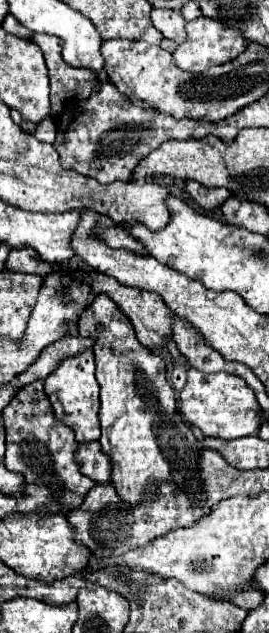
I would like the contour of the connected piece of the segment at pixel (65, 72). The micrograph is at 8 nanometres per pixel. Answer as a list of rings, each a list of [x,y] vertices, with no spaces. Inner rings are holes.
[[[35,33],[31,37],[45,57],[49,69],[49,83],[51,83],[51,115],[61,115],[69,107],[79,105],[81,101],[89,99],[89,95],[97,93],[101,85],[95,71],[89,69],[73,69],[61,57],[61,39],[53,35]]]

